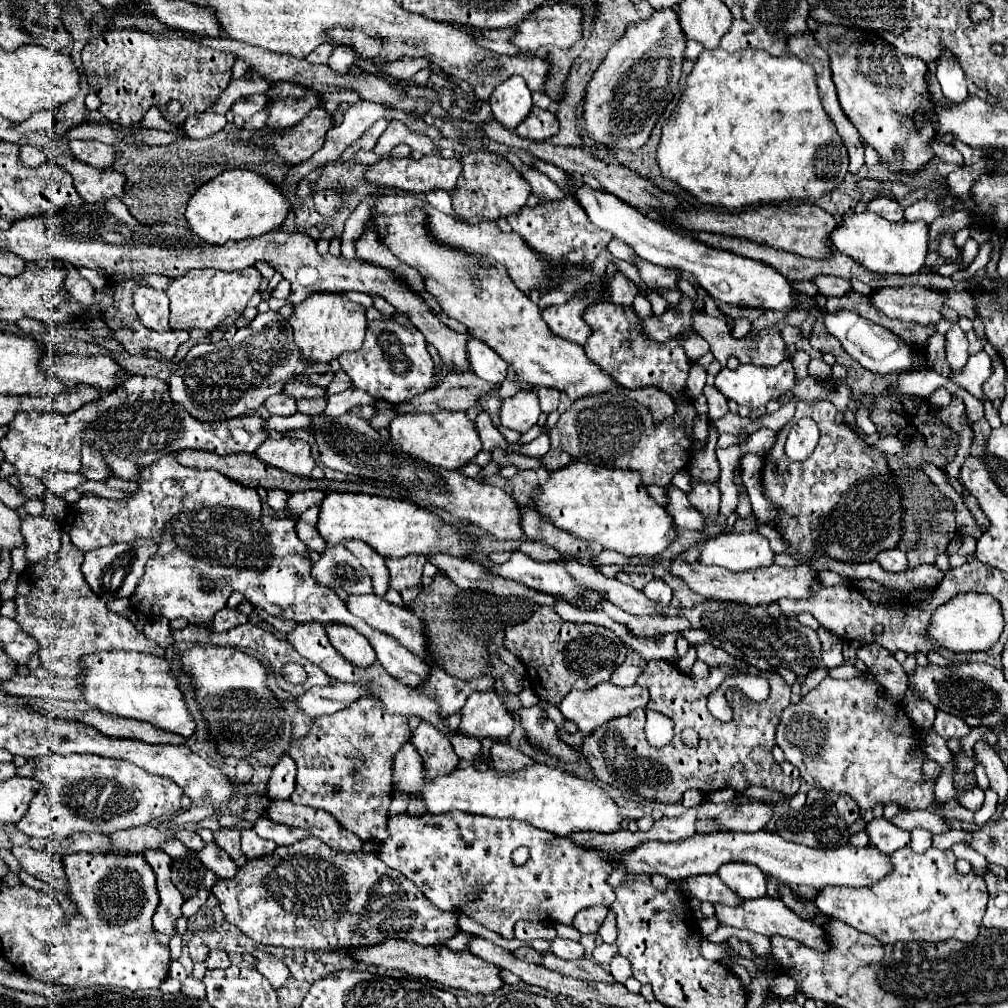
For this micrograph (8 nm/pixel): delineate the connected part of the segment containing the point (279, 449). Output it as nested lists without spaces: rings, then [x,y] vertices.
[[[267,438],[257,456],[267,462],[269,466],[287,470],[297,476],[309,476],[315,468],[315,458],[309,442],[295,440],[295,438]]]

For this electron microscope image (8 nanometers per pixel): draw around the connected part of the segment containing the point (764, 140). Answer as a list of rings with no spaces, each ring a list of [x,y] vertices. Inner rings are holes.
[[[717,48],[717,50],[703,50],[693,66],[693,72],[687,78],[687,88],[683,96],[679,98],[669,122],[663,126],[663,136],[657,146],[657,164],[661,168],[663,178],[677,182],[683,190],[691,192],[701,204],[707,206],[721,206],[729,210],[745,208],[745,206],[755,206],[755,204],[773,204],[773,202],[783,202],[783,200],[805,200],[805,198],[821,198],[825,192],[835,190],[845,182],[847,176],[847,150],[843,146],[843,140],[839,138],[833,122],[825,114],[821,100],[819,100],[819,90],[815,82],[813,68],[801,60],[797,60],[791,54],[783,56],[771,56],[765,50],[737,50],[733,54]]]

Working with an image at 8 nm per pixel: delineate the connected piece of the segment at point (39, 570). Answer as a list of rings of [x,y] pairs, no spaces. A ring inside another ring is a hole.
[[[61,532],[61,550],[57,560],[43,560],[27,566],[17,580],[17,594],[13,598],[17,606],[15,622],[41,644],[43,666],[59,678],[75,678],[81,670],[77,658],[81,654],[103,650],[135,650],[153,656],[163,656],[163,648],[145,638],[125,616],[119,616],[107,608],[107,604],[93,594],[81,572],[83,552],[77,550],[69,536]]]

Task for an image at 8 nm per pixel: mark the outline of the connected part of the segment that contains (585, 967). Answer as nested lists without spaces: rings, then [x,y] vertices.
[[[551,952],[543,954],[543,962],[545,968],[559,972],[563,976],[573,976],[579,980],[595,980],[595,982],[615,982],[613,976],[595,960],[591,958],[581,958],[581,960],[561,960]]]

